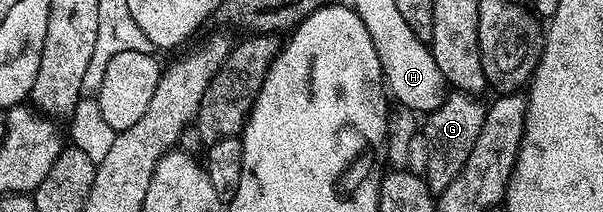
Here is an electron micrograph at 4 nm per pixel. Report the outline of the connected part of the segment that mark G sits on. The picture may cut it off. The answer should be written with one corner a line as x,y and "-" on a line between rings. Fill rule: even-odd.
448,92
441,107
426,114
422,122
421,132
429,147
429,165
425,180
432,193
436,195
443,193
445,187
449,187
453,179
457,179
477,143
477,137
481,135
481,127
485,127
487,105
479,100
478,96
470,93

